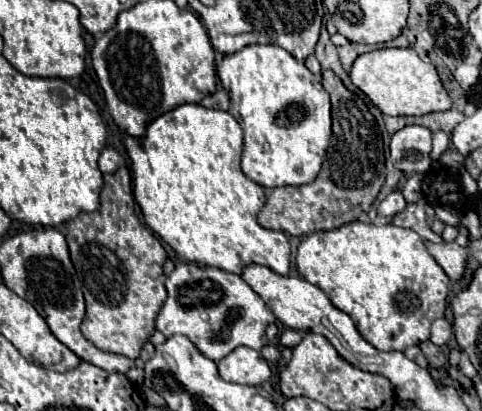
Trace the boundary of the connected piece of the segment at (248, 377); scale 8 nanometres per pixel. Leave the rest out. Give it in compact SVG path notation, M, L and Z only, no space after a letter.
M237 347L217 363L219 375L231 383L261 385L271 379L271 369L259 351L251 347Z

